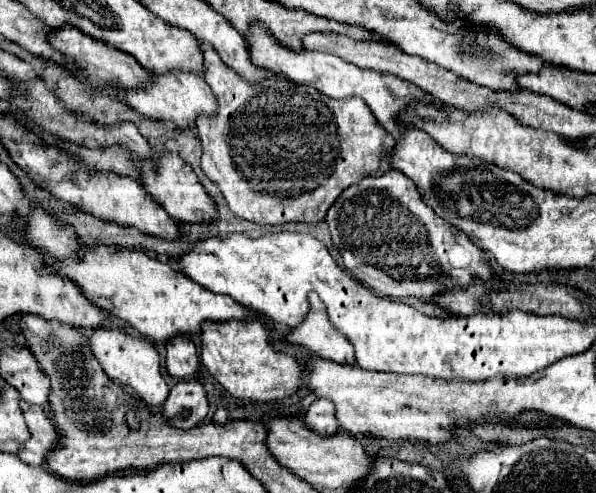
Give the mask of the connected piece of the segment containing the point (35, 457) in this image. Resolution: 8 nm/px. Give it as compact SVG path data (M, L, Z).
M38 405L26 407L24 419L32 437L18 451L18 457L32 467L44 467L46 455L54 451L54 447L58 447L58 439L60 439L58 429L54 421L48 417L48 413Z

